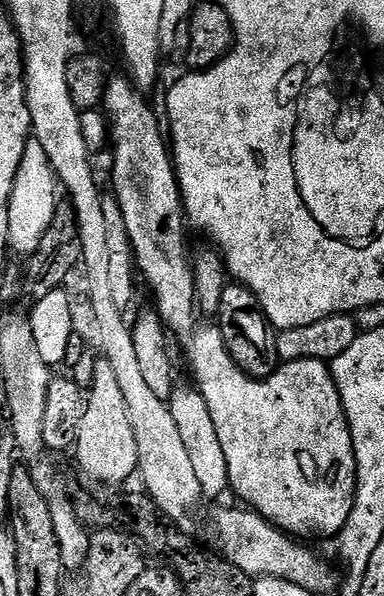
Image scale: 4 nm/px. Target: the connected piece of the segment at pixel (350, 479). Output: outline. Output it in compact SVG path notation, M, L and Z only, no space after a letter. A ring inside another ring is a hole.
M118 76L109 81L106 85L106 94L104 97L104 111L109 119L110 122L110 127L112 129L112 152L114 148L114 190L113 193L116 195L119 206L123 212L124 216L124 221L125 225L127 226L128 230L128 238L131 240L131 246L134 249L134 259L136 261L136 268L139 273L142 272L144 275L146 275L146 280L148 283L150 283L150 288L152 291L154 291L154 300L156 303L158 303L158 308L156 307L156 312L159 317L171 329L172 327L175 328L176 331L178 331L178 336L180 339L182 339L182 344L184 347L186 347L186 352L188 355L190 355L190 366L194 370L194 380L193 383L196 385L198 393L202 395L204 398L204 402L208 402L208 414L212 414L212 423L216 425L216 434L220 438L220 446L224 450L224 459L228 461L228 484L229 487L232 486L234 487L234 492L236 495L239 496L241 503L245 505L247 509L253 510L255 512L258 512L260 515L262 515L266 521L269 522L269 524L273 524L275 528L279 528L282 532L285 532L289 534L291 537L294 538L306 538L302 536L330 536L330 538L337 537L338 531L342 529L344 526L344 522L348 522L348 514L352 514L352 506L354 505L354 495L356 494L356 486L358 485L358 471L356 470L356 454L354 453L354 447L352 446L352 434L350 433L350 423L348 422L348 418L346 417L346 411L344 410L344 406L342 405L342 399L340 398L340 390L336 386L336 382L334 381L334 376L330 373L330 366L327 361L324 360L288 360L282 363L279 363L278 367L275 368L273 374L271 376L267 376L265 380L256 380L254 377L249 376L248 373L246 373L244 370L240 370L236 366L236 362L232 358L232 354L228 354L228 346L224 342L224 338L222 337L222 330L221 327L217 323L214 322L207 322L205 319L200 318L200 313L198 311L198 304L194 300L194 265L192 263L192 251L190 252L190 244L188 241L186 241L186 232L188 233L188 221L186 218L186 210L182 206L182 191L178 189L178 176L176 173L174 173L174 161L172 159L172 152L171 149L168 147L168 140L167 137L164 135L162 137L162 132L160 129L158 129L158 116L156 113L153 112L152 109L150 109L150 104L149 99L145 95L142 95L137 91L135 88L135 83L133 79L127 78L126 80L122 76Z

